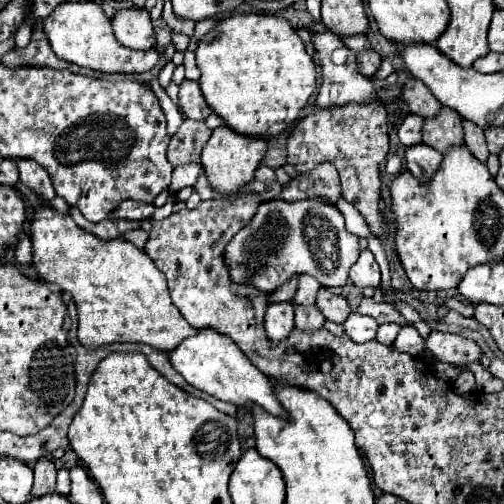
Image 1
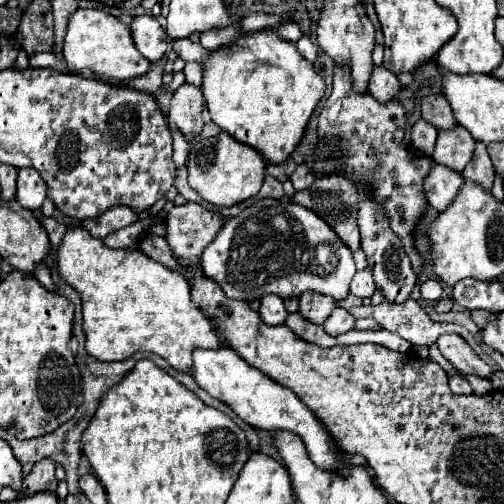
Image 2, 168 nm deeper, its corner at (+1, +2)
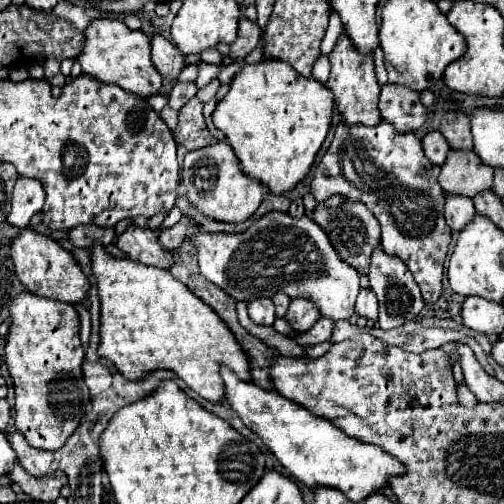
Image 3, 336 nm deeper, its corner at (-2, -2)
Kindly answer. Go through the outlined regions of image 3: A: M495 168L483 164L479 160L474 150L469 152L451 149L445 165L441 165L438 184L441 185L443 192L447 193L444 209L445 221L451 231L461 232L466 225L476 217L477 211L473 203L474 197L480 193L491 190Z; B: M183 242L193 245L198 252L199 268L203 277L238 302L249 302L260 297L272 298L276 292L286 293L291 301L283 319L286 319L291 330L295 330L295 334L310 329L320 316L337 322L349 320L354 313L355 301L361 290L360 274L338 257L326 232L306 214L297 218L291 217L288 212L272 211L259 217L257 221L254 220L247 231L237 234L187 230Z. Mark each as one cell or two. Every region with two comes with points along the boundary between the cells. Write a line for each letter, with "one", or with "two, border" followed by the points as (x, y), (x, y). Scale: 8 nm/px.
A: two, border (447, 196), (461, 195), (472, 200)
B: two, border (291, 298), (301, 296), (308, 299), (320, 315)

